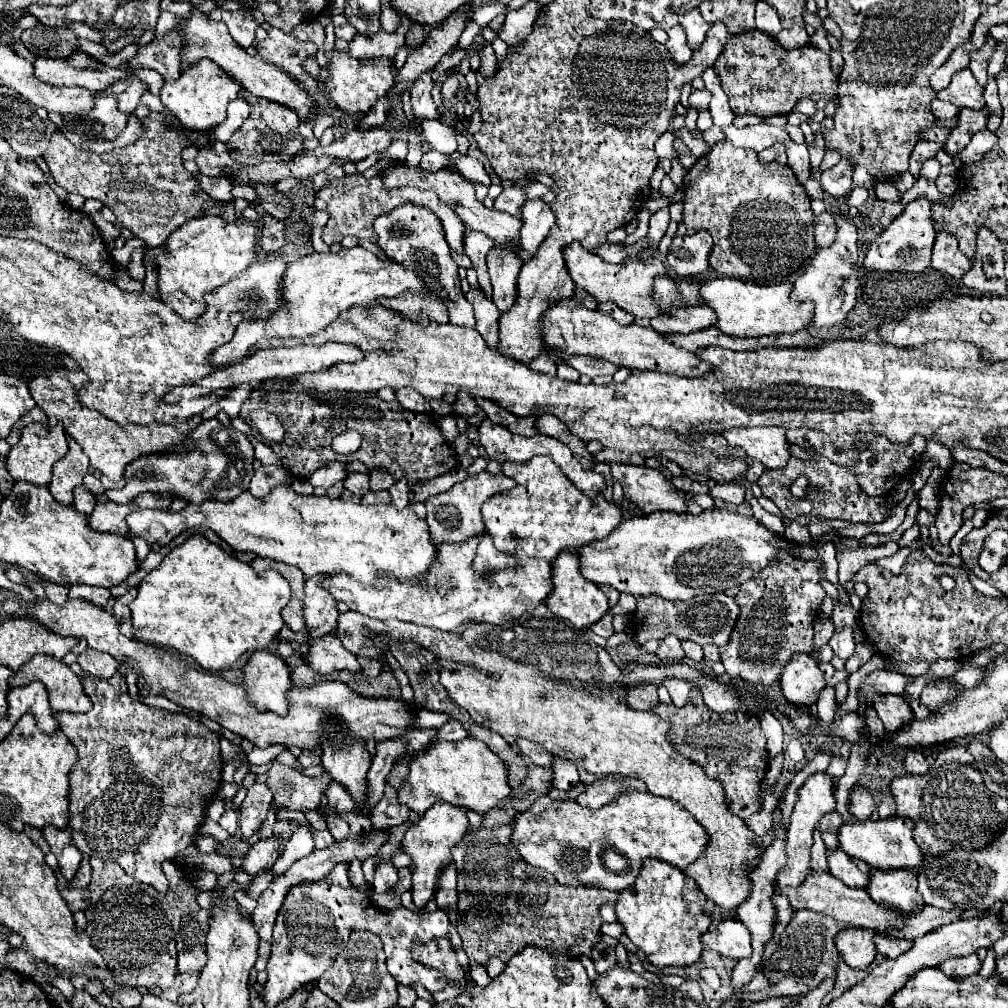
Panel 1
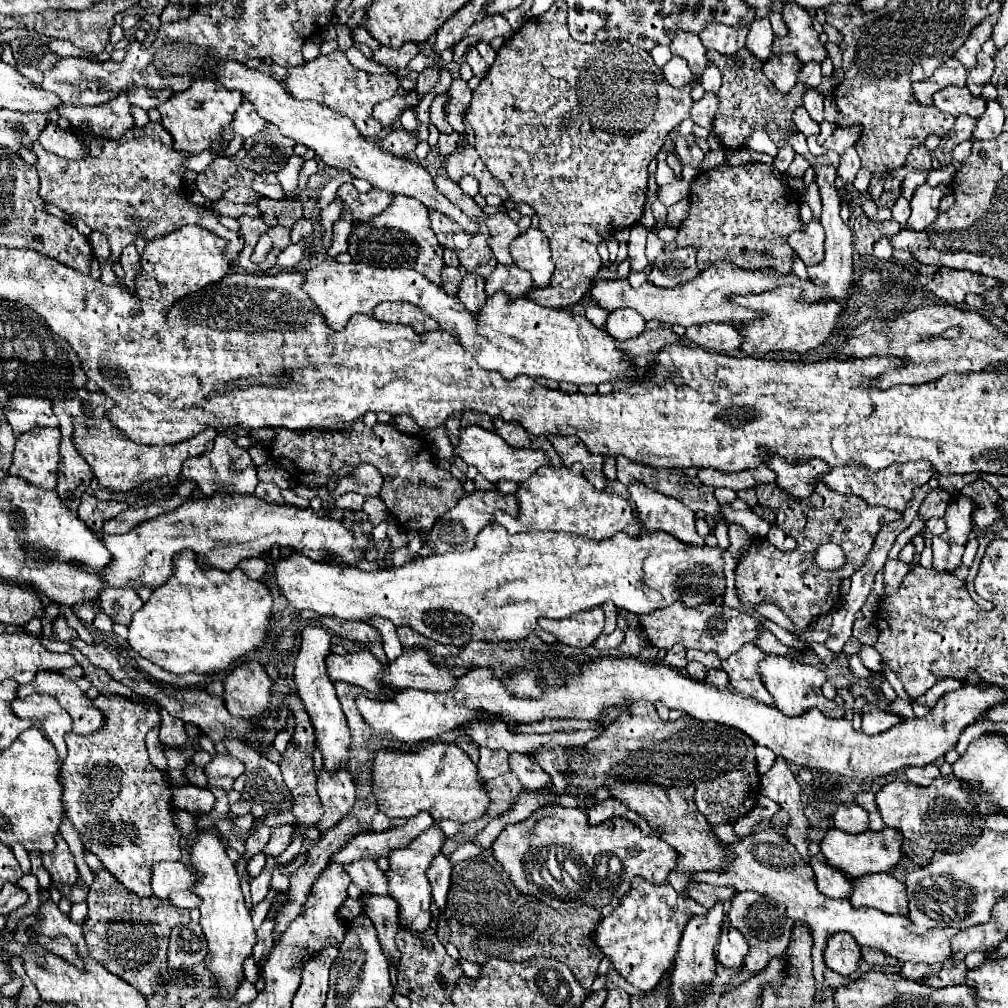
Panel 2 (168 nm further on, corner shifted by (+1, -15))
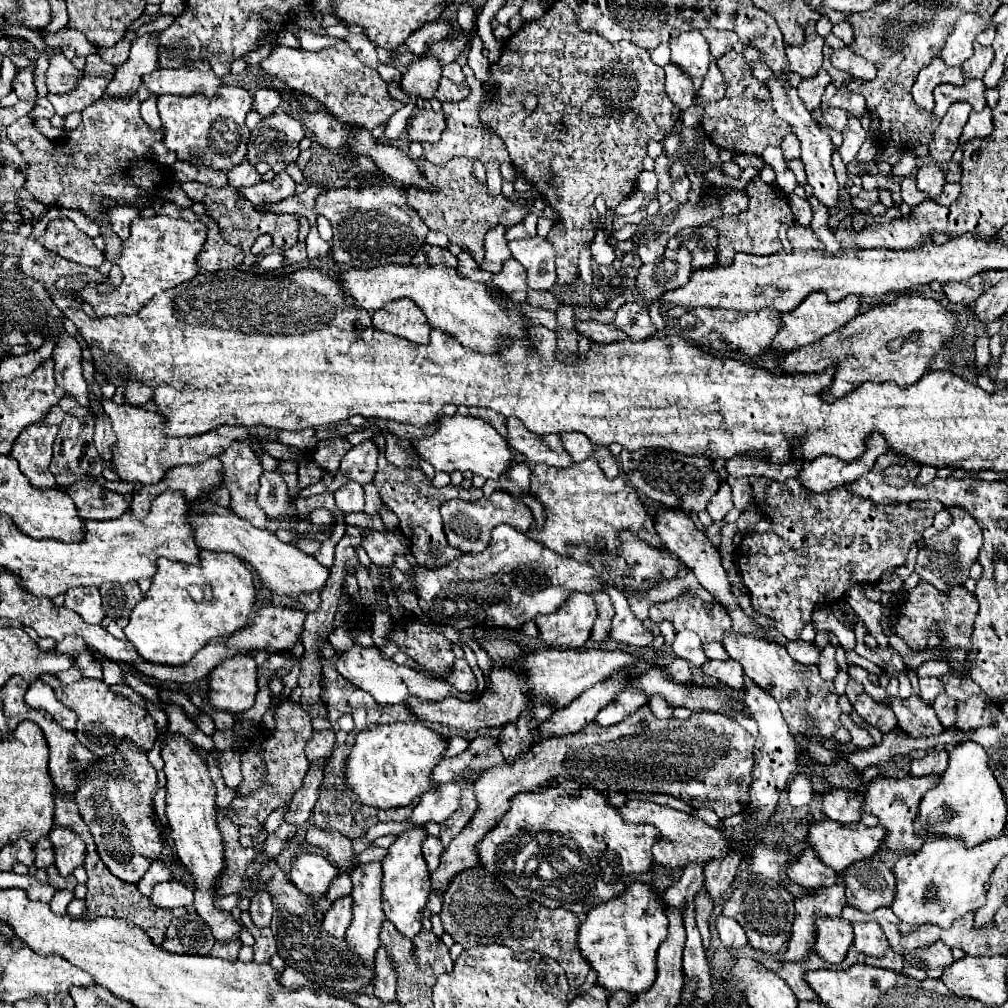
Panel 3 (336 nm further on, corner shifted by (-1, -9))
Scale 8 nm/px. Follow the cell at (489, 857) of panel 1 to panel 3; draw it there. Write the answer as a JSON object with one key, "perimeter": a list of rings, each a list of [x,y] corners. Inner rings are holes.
{"perimeter":[[[482,865],[464,869],[450,881],[450,887],[444,893],[440,919],[446,933],[464,949],[498,943],[514,951],[525,951],[520,953],[540,953],[556,959],[566,969],[572,989],[578,989],[590,971],[590,963],[584,961],[584,955],[578,949],[578,929],[582,921],[576,913],[566,909],[546,909],[536,901],[514,897]]]}

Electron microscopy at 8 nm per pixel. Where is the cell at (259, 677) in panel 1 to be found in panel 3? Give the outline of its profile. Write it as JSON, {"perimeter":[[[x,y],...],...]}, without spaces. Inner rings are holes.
{"perimeter":[[[234,655],[224,659],[210,673],[212,705],[228,713],[248,711],[258,693],[258,667],[250,655]]]}

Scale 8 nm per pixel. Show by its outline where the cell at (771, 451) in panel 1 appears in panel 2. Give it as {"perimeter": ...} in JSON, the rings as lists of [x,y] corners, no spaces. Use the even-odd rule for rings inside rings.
{"perimeter":[[[770,457],[766,465],[778,475],[778,487],[788,491],[794,497],[806,499],[816,489],[816,483],[822,481],[826,473],[830,473],[828,463],[822,459],[812,459],[804,465],[790,465],[780,457]]]}

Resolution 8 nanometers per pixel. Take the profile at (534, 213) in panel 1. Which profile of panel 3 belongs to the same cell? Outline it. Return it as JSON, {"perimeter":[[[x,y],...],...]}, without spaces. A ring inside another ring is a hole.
{"perimeter":[[[528,237],[520,241],[510,241],[508,249],[512,251],[512,257],[520,261],[528,273],[528,285],[530,289],[550,291],[556,279],[556,253],[552,243],[546,237]]]}

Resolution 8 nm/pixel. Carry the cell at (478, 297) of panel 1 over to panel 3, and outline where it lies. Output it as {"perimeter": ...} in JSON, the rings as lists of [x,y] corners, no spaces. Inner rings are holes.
{"perimeter":[[[462,251],[458,255],[458,269],[456,271],[462,273],[464,277],[470,277],[472,281],[486,281],[486,283],[490,283],[492,277],[494,277],[490,271],[480,269],[480,265],[466,251]]]}

